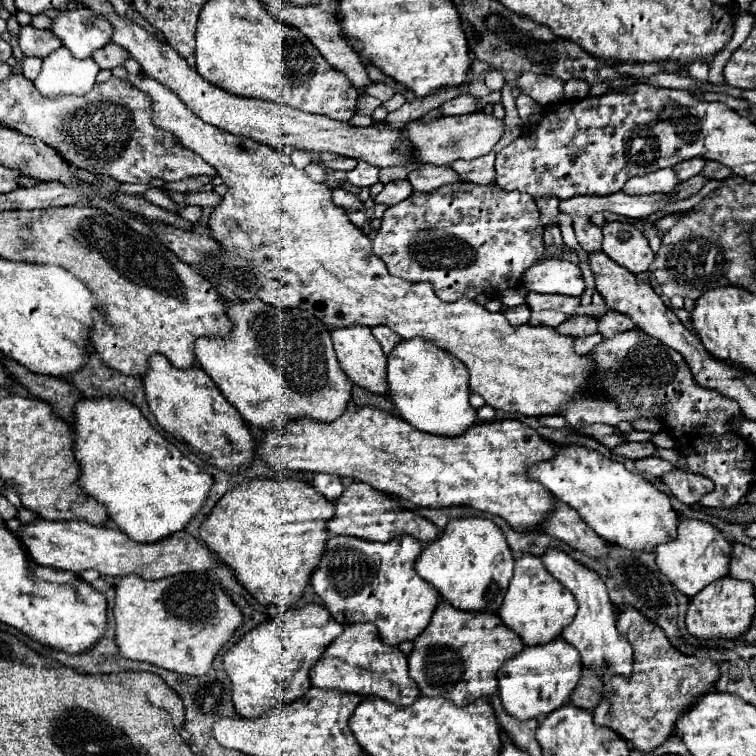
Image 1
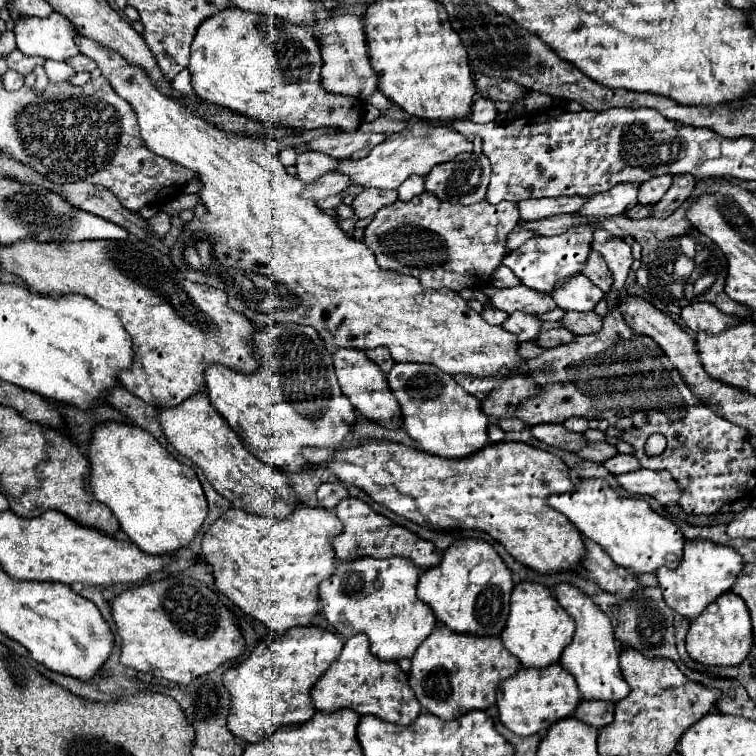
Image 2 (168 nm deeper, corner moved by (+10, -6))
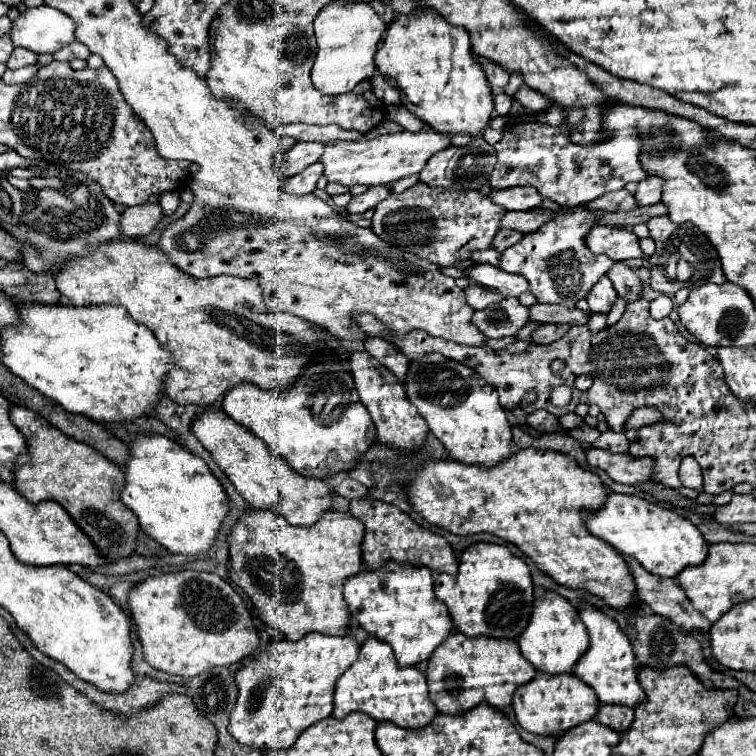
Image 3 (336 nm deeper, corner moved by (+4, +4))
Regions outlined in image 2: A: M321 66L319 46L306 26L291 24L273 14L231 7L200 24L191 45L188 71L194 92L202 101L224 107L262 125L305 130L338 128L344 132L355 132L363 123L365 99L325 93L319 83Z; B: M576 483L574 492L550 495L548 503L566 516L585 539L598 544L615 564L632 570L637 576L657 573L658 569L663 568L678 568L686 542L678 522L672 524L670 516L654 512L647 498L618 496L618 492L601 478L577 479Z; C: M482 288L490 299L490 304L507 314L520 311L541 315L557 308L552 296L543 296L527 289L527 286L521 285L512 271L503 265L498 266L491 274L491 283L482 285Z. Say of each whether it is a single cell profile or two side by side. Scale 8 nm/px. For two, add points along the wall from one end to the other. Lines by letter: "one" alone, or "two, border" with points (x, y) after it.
A: one
B: one
C: two, border (490, 284), (497, 287), (520, 285)

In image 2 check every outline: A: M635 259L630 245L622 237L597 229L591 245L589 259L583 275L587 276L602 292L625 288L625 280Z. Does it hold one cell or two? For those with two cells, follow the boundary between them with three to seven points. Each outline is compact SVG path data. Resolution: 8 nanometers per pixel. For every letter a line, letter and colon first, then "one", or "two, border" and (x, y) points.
A: two, border (591, 249), (593, 248), (600, 255), (610, 270), (613, 277), (612, 287)

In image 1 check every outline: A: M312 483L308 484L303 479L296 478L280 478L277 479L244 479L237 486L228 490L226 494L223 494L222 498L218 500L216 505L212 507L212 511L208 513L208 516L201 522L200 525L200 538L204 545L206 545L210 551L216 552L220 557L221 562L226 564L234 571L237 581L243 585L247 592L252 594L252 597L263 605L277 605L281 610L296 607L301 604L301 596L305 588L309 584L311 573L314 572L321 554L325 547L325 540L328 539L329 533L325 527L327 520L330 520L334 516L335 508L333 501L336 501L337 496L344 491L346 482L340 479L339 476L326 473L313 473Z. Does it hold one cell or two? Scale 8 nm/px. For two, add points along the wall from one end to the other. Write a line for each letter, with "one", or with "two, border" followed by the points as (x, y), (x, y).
A: two, border (312, 484), (321, 495), (332, 501)

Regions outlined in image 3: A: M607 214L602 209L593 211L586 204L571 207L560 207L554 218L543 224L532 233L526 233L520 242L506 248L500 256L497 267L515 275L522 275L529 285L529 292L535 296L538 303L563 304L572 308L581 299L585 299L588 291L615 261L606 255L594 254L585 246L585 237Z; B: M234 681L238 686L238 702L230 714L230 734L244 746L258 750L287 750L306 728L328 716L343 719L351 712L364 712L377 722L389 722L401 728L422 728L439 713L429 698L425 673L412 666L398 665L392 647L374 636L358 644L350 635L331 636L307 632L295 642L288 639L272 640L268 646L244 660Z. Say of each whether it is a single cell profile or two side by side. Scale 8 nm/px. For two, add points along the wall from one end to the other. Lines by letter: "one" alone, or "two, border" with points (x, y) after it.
A: one
B: two, border (359, 645), (357, 656), (334, 683), (331, 715)

